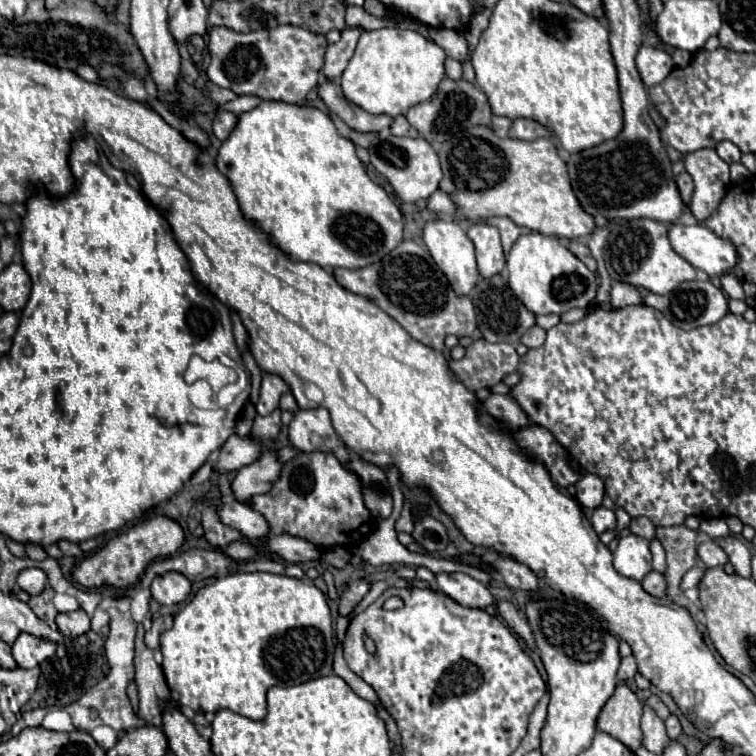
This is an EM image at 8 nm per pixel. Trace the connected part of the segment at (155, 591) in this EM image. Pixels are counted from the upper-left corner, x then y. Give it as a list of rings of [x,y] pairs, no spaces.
[[[177,571],[157,575],[151,581],[151,595],[161,605],[181,603],[189,597],[189,593],[191,593],[191,581]]]

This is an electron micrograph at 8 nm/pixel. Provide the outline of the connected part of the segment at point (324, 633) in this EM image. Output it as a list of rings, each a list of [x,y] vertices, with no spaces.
[[[233,573],[201,587],[175,615],[175,623],[161,635],[163,673],[177,693],[177,703],[195,711],[231,709],[259,721],[267,715],[265,693],[269,687],[289,687],[333,673],[333,619],[325,595],[305,579],[273,573]]]

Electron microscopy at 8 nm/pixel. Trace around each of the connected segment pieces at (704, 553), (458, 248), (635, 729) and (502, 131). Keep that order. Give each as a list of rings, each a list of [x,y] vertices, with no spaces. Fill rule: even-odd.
[[[703,541],[697,547],[697,555],[707,567],[723,567],[727,563],[725,551],[721,547],[717,547],[713,541]]]
[[[431,221],[431,223],[427,223],[425,229],[423,229],[423,241],[425,241],[433,261],[437,263],[437,267],[441,267],[441,271],[449,279],[453,291],[457,291],[457,295],[469,295],[469,291],[479,281],[479,271],[477,271],[475,247],[473,247],[471,239],[463,233],[459,223],[457,221],[451,221],[451,223],[447,223],[447,221]]]
[[[617,683],[615,693],[607,699],[601,715],[597,717],[597,729],[613,735],[631,751],[635,751],[641,747],[643,737],[639,729],[641,713],[643,703],[637,699],[637,695],[625,683]]]
[[[493,115],[493,131],[495,131],[499,137],[507,137],[507,135],[509,135],[509,127],[511,127],[511,125],[513,125],[513,119]]]

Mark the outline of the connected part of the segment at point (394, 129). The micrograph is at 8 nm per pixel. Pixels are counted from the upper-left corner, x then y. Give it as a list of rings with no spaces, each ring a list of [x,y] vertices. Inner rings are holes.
[[[397,115],[397,117],[393,117],[393,123],[391,123],[391,133],[395,135],[395,137],[405,137],[405,135],[409,135],[409,137],[417,137],[419,133],[407,123],[407,119],[403,117],[403,115]]]

